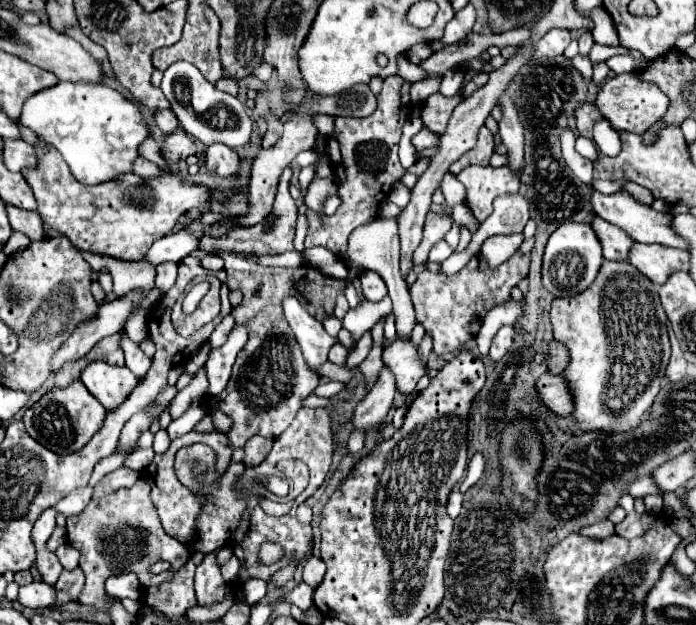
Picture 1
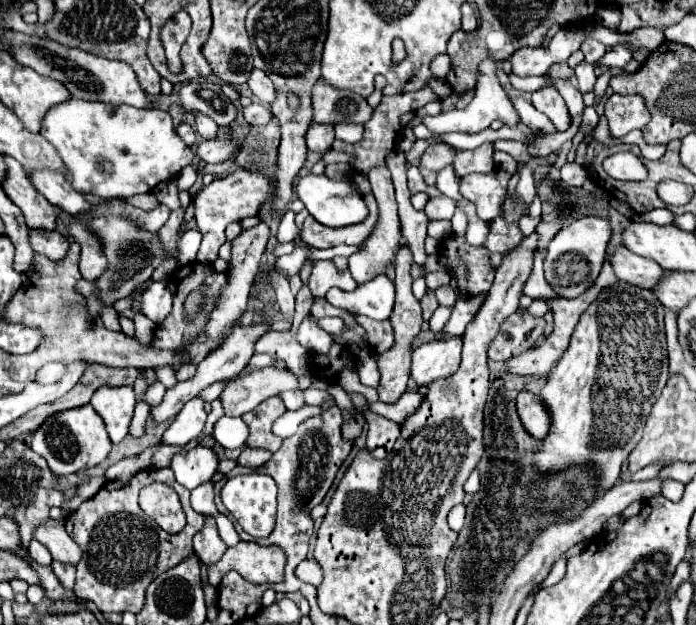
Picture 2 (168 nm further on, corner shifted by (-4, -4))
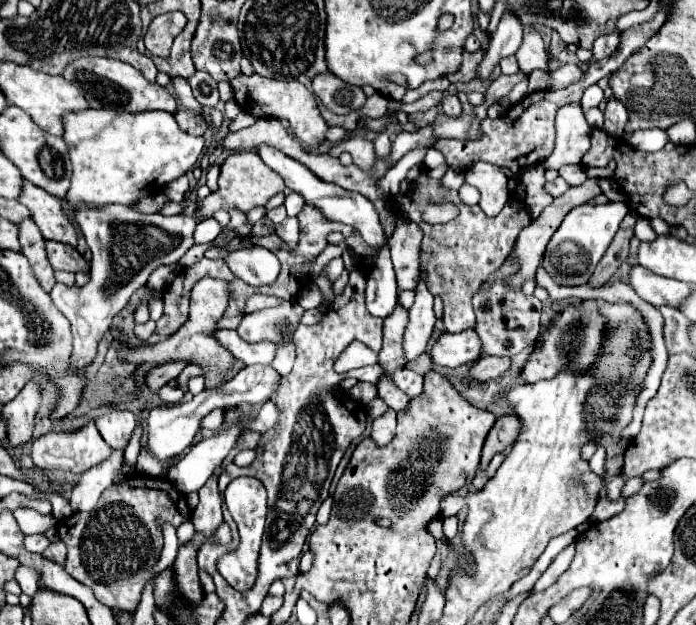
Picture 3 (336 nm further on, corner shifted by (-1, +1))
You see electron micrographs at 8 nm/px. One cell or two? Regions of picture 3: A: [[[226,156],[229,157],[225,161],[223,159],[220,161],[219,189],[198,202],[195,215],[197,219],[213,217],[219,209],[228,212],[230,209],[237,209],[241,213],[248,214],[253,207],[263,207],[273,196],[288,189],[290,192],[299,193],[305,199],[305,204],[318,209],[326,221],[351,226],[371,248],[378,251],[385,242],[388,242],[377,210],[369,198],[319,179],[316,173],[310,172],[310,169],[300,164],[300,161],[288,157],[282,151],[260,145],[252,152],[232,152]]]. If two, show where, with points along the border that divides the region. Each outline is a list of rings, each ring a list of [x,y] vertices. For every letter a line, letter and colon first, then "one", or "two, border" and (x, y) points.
A: two, border (255, 150), (257, 155), (280, 176), (287, 188)

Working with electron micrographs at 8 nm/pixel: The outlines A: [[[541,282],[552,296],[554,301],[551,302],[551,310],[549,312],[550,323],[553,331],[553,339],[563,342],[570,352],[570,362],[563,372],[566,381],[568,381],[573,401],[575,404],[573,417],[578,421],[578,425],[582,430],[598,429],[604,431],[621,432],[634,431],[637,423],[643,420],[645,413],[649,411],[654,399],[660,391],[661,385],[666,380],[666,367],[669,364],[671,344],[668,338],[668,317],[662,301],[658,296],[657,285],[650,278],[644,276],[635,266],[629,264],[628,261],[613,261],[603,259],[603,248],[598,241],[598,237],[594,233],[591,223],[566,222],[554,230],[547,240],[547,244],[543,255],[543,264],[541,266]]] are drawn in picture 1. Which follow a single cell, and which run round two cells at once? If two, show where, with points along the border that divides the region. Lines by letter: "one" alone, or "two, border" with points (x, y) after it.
A: two, border (603, 259), (598, 273), (586, 289), (571, 296), (554, 297)

